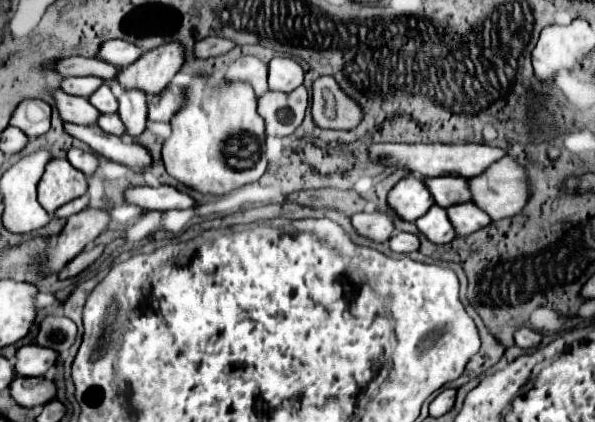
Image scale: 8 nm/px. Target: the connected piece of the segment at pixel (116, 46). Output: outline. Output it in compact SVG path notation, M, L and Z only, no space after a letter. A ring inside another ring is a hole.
M113 39L113 41L105 41L101 45L101 51L97 57L103 61L109 61L113 65L127 67L127 65L135 63L135 59L139 59L139 55L143 55L143 51L139 51L139 47L135 47L133 43L127 43L123 39Z

